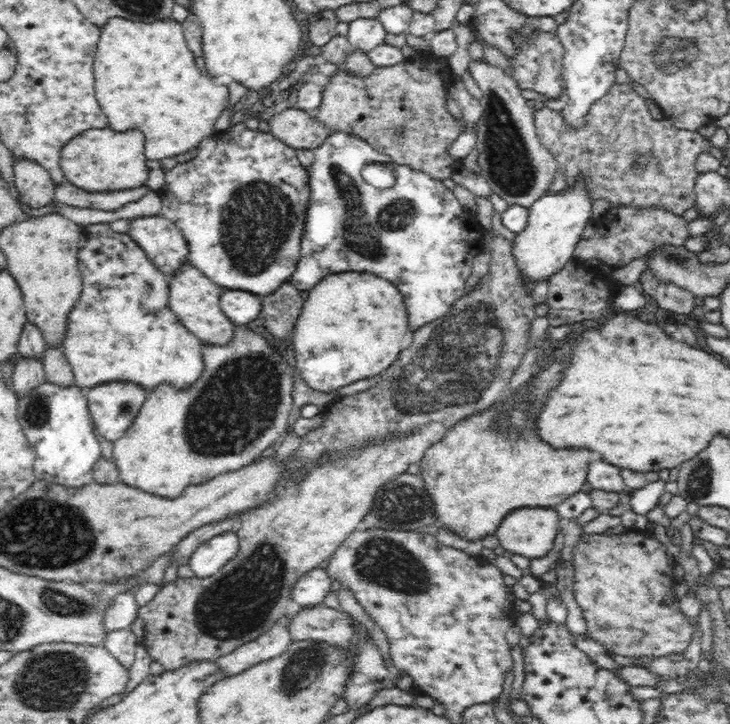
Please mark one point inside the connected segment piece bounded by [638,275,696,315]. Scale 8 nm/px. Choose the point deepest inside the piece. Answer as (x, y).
(668, 296)

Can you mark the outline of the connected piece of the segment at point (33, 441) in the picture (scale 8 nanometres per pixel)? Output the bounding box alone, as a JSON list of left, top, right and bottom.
[17,381,102,487]

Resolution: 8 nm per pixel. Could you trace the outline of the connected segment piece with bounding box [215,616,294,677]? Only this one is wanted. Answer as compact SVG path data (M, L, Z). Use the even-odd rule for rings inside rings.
M285 616L256 640L246 642L234 652L216 659L216 667L220 673L224 673L224 677L232 677L265 660L282 655L293 642L289 632L289 618Z

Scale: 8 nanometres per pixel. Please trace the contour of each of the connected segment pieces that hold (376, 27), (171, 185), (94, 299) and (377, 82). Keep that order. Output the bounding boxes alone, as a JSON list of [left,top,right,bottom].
[[347,19,386,52],[157,121,310,297],[60,223,204,392],[315,60,463,181]]

